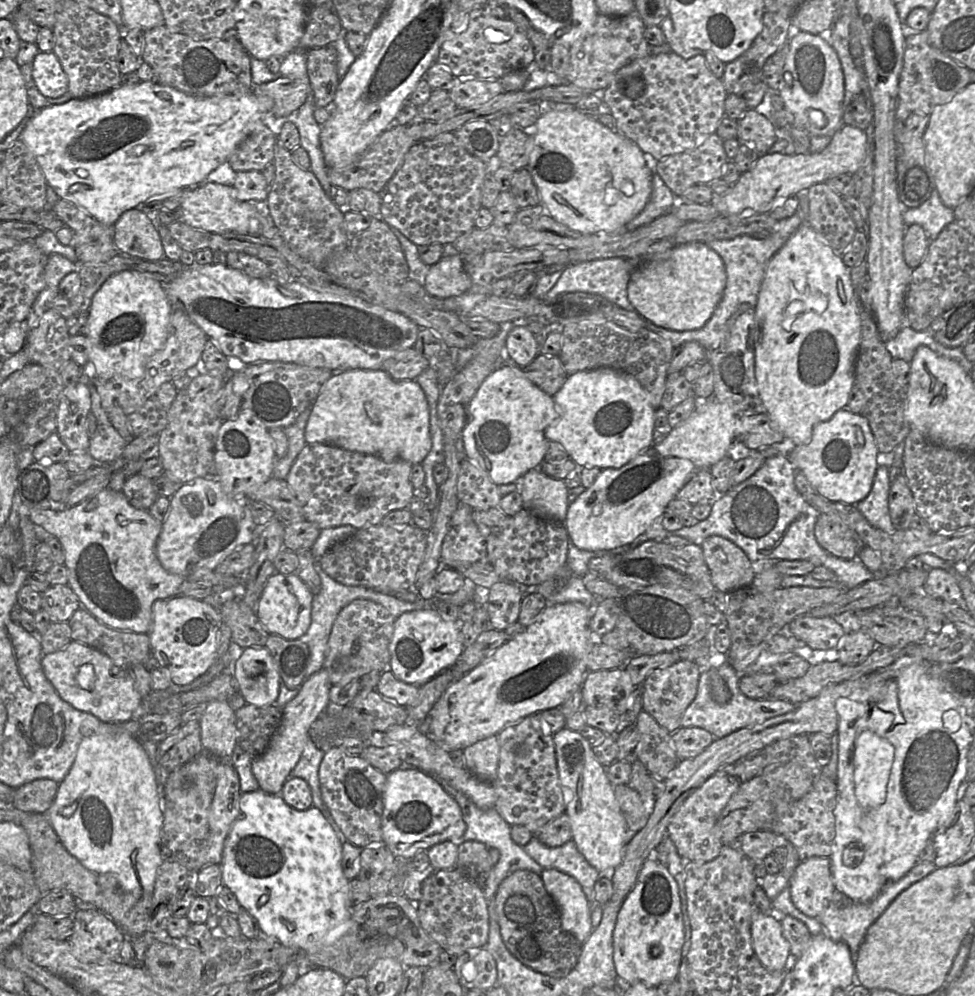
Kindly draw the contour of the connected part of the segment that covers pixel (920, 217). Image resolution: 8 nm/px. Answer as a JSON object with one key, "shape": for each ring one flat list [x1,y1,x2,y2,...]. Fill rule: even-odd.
{"shape":[[934,188,930,197,920,206,904,209,902,217,907,227,912,224,920,225,932,242,954,221,954,210,943,204,937,189]]}

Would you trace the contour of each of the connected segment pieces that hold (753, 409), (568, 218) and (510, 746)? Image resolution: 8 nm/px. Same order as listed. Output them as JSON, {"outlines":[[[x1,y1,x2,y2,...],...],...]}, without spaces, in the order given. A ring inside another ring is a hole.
{"outlines":[[[800,215,776,222,770,237,756,239,741,235,728,240,713,240,707,245,722,258,726,270,723,296,707,323,697,330,674,331,646,321,646,328,670,341,673,347,696,341,706,352,706,361,714,372,714,393,717,401,728,404,738,414,763,413,755,378,755,309,767,264,802,224]],[[576,105,575,108,544,110,533,128,526,133,533,140,527,169,537,186,541,204,553,219,571,230,582,234,622,230,649,201,653,172,646,163,644,152,631,139,581,114]],[[541,713,507,725,497,734,500,754,498,773,493,782,497,795,494,808,509,825,524,826,533,834,565,812,553,735]]]}

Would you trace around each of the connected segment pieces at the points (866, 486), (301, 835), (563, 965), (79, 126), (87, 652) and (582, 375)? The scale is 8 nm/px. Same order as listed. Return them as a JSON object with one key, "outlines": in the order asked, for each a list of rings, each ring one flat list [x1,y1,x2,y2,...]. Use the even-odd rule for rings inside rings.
{"outlines":[[[847,408,837,411,828,421,817,423,811,441,795,446,788,457,797,472,806,476,817,493,833,502,853,505,869,494,879,465,879,450,868,420],[856,428,862,431,863,445,857,441]],[[261,789,252,792,241,792,239,809,240,814,233,823,224,843,223,857,220,864,223,885,231,890,240,906,258,921,260,930,266,937,275,938,281,944,291,948,326,947,333,944,350,929,351,919,349,880,344,876,341,865,342,839,318,808,311,806,304,811,296,810,290,807,280,794,268,794]],[[529,870,511,873,500,883,495,904,503,942,517,960,553,978,566,977,575,968,583,944,562,928,559,907,545,889,541,876]],[[139,82,134,85,119,85,112,90,89,98,72,98,68,102,59,105,50,105,35,112,25,125,18,139,22,140,39,164,46,183,51,186,59,198,73,203,82,211,89,213,93,218,103,225,113,227,118,218,127,210,135,208,147,199,171,191,181,191,194,188,203,184,208,175,215,170,219,164,228,161,229,156,237,146,261,124,270,123,278,125,280,120,268,118,260,110,260,103,254,88,241,95,223,95,214,97,195,97,188,95,173,87,159,84,158,82],[75,183,84,185,81,191,69,193,69,187]],[[71,640,65,648,43,655,41,664,45,676,64,701,75,709,91,713,103,722,126,723,135,717,135,712,142,704,143,697,135,689,127,670,116,668,110,657,85,644]],[[608,367,577,371,568,375,553,399,559,408,560,416,545,429,545,438,548,441,560,443,568,456,580,467,593,467,601,470,618,469,653,443,655,409,650,405,648,395,641,384,628,373]]]}

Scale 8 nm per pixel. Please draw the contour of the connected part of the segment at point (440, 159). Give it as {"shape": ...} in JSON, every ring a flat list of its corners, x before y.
{"shape":[[453,132,419,141,407,152,404,162,380,193,380,217,390,227,398,229,417,246,451,245,461,235,475,228,474,220,481,205,481,191,491,164,470,154]]}

